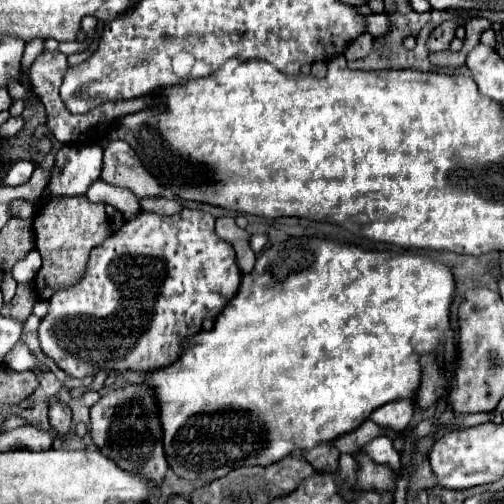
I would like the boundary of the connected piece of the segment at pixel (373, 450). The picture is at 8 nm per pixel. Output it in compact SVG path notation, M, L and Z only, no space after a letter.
M378 436L362 448L374 462L388 464L392 470L400 470L400 454L392 446L392 438Z

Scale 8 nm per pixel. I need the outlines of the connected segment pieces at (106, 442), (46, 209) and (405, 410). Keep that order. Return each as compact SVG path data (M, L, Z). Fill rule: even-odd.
M124 384L118 390L106 392L90 410L90 434L100 452L114 460L120 468L140 472L142 476L154 480L154 484L164 480L168 468L158 410L156 392L148 384Z
M86 196L74 198L54 198L40 204L34 218L34 240L36 250L42 254L42 268L34 278L36 292L42 300L50 300L54 292L66 290L82 280L88 254L94 246L112 234L110 219L105 211L105 204L92 204Z
M396 400L390 404L384 404L382 408L376 408L370 414L370 420L374 420L382 428L390 428L394 432L404 432L414 416L414 402L412 400Z

